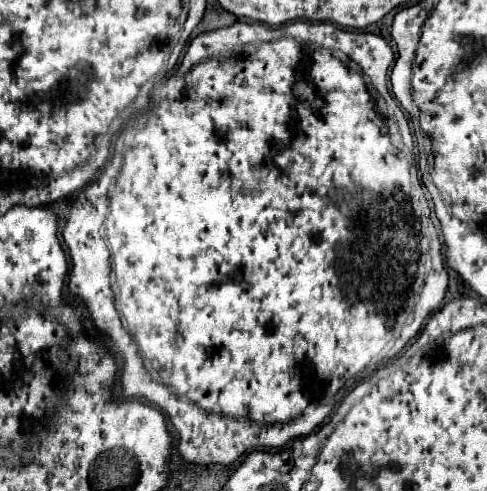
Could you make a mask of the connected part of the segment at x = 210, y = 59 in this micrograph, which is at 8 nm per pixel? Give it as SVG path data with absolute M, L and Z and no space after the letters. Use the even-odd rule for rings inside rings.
M299 21L294 22L293 25L285 25L283 31L287 31L287 35L291 35L291 37L277 39L277 33L275 33L275 41L273 41L273 27L259 25L259 23L253 23L253 25L249 25L249 23L235 23L231 27L217 29L217 31L211 31L211 33L201 33L199 37L195 37L191 41L185 57L183 57L181 67L167 79L167 83L159 91L155 91L153 103L151 103L149 111L143 112L138 116L135 125L127 125L120 132L115 144L114 154L109 162L106 163L101 177L95 183L91 183L89 187L85 187L79 193L77 201L71 205L69 215L67 215L65 233L63 233L65 245L67 245L69 255L71 255L71 263L73 263L73 267L71 267L71 272L69 273L69 291L87 303L95 327L115 343L117 353L119 353L121 363L123 363L123 375L121 375L121 393L123 393L123 397L126 399L147 399L147 401L151 401L152 404L157 405L159 409L163 409L167 413L167 417L171 419L173 427L177 429L177 437L179 437L177 451L189 463L203 463L203 465L207 465L207 463L221 463L221 465L229 465L237 457L241 457L243 453L251 453L255 449L283 449L291 439L297 439L297 437L303 437L303 435L311 433L317 425L321 425L325 421L325 417L297 417L297 413L305 413L305 409L309 409L309 405L332 405L330 415L338 412L338 418L343 419L345 413L363 395L367 395L373 389L377 389L375 383L379 379L387 377L389 373L393 373L395 369L399 369L401 365L405 365L409 361L409 358L419 353L405 352L405 344L413 339L414 336L417 336L427 321L427 317L435 309L439 309L439 305L442 304L445 297L445 291L448 290L448 272L446 266L443 265L443 259L441 259L441 243L439 243L437 233L435 233L435 227L433 227L433 223L429 219L429 213L431 211L429 211L427 199L423 191L421 191L417 164L415 157L413 157L414 139L407 118L398 105L397 99L393 97L393 94L389 90L387 70L389 69L389 65L393 63L393 51L391 51L391 47L379 35L345 31L345 29L341 29L341 27L333 25L333 23ZM107 171L113 171L115 173L115 177L111 177L113 181L107 181Z

